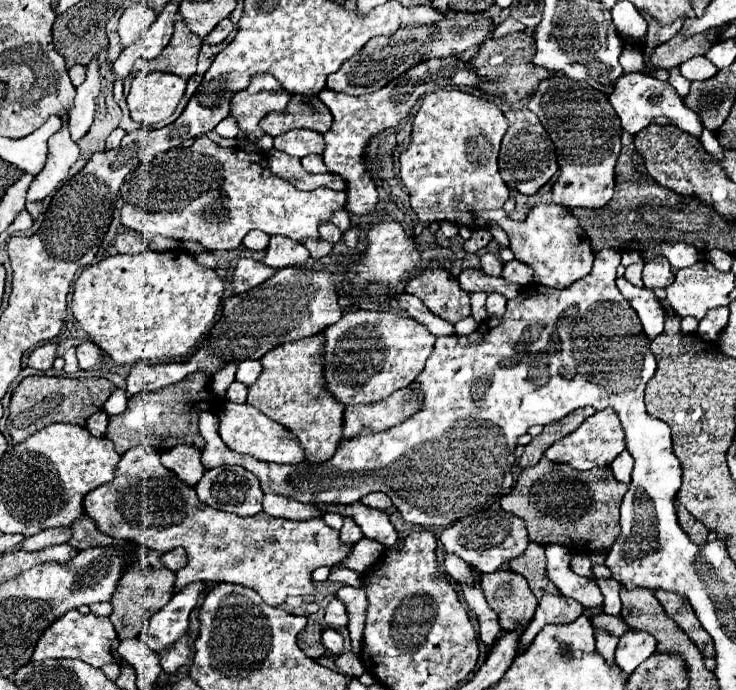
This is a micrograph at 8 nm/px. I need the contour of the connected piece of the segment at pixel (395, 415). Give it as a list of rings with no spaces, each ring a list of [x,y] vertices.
[[[411,382],[409,386],[399,388],[397,392],[393,392],[383,400],[345,406],[339,446],[347,444],[363,430],[383,432],[405,422],[421,408],[421,400],[423,400],[423,392],[419,390],[419,384]]]

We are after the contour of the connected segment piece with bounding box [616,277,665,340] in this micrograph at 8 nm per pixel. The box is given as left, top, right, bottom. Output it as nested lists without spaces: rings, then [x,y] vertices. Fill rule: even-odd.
[[[624,277],[616,279],[617,288],[623,294],[625,300],[629,300],[631,308],[637,312],[641,324],[643,324],[643,332],[649,340],[653,340],[655,336],[659,336],[659,332],[663,330],[663,306],[661,302],[655,298],[655,294],[647,288],[637,288]]]

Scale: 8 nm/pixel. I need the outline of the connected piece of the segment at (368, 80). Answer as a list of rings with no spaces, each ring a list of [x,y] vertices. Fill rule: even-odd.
[[[455,14],[445,20],[445,24],[439,24],[439,32],[431,36],[431,28],[403,28],[401,32],[389,36],[389,38],[379,38],[371,40],[369,46],[365,46],[359,52],[359,58],[353,56],[353,60],[347,60],[335,74],[327,78],[327,88],[333,92],[343,92],[343,94],[371,94],[389,80],[401,76],[405,70],[411,68],[411,64],[417,64],[425,58],[433,56],[451,56],[451,54],[463,54],[467,48],[477,46],[485,42],[487,34],[495,26],[489,24],[487,14]]]

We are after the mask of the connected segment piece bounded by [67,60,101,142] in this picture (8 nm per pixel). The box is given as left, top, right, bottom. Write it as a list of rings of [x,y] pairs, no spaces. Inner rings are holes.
[[[91,60],[87,66],[87,80],[77,88],[77,96],[73,98],[73,104],[69,108],[69,134],[73,142],[79,142],[87,132],[93,122],[93,112],[95,112],[95,98],[101,90],[101,74],[97,60]]]

